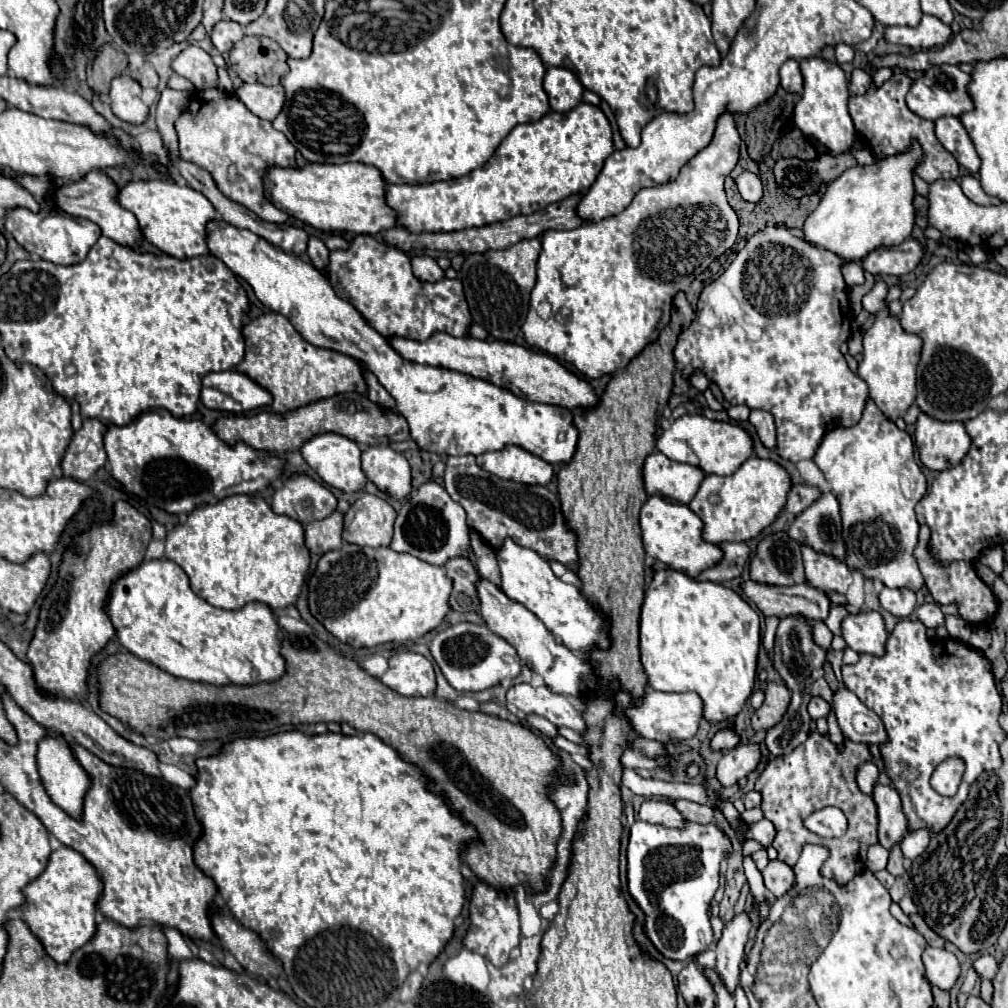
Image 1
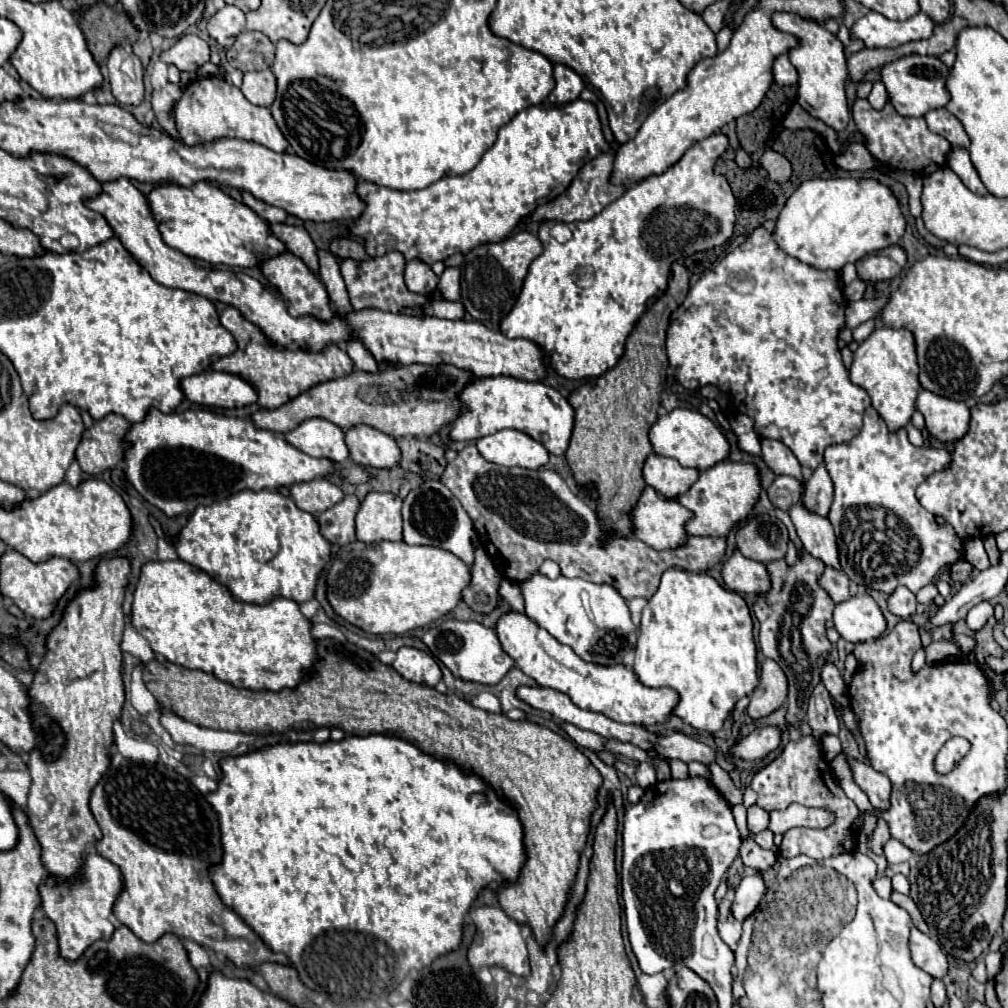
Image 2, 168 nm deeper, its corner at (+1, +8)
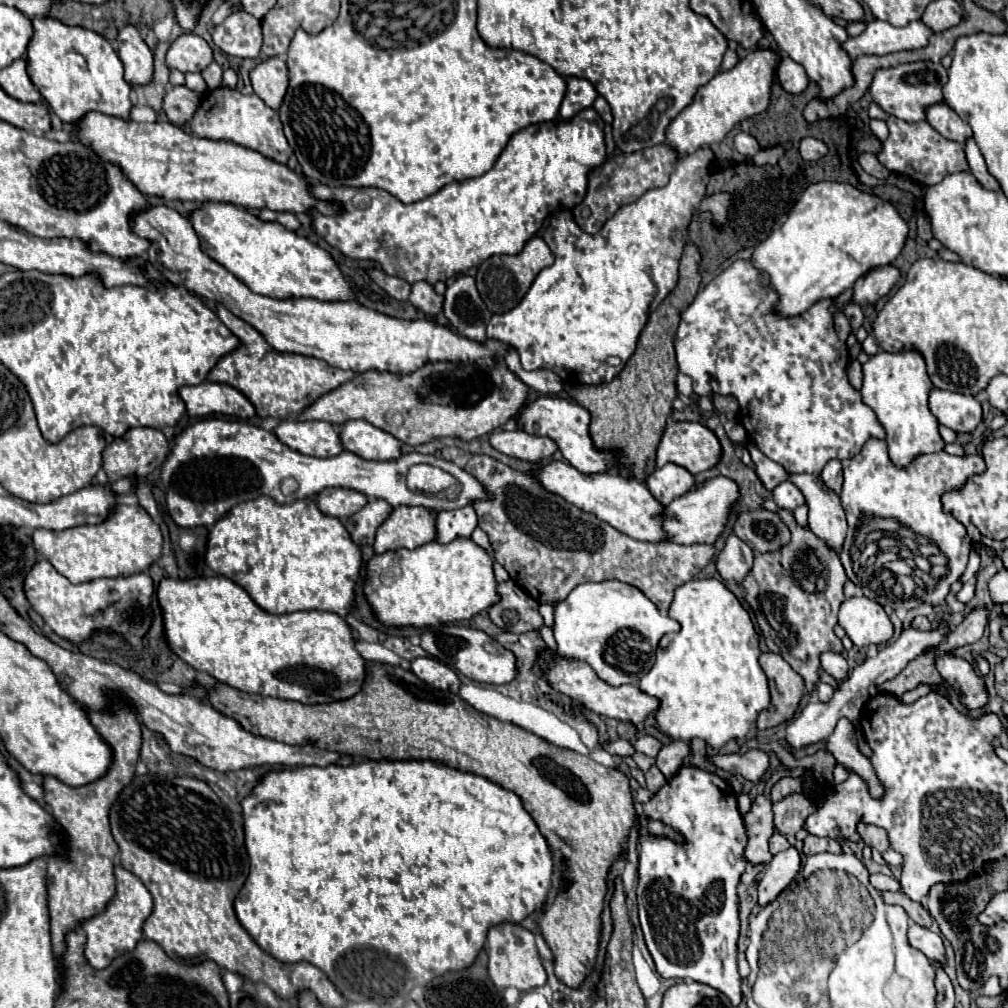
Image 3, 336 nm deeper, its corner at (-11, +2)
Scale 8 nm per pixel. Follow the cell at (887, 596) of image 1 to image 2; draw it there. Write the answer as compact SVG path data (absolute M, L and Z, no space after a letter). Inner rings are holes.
M896 587L896 591L888 597L888 609L902 619L908 619L910 615L914 615L916 605L918 605L916 595L906 587Z

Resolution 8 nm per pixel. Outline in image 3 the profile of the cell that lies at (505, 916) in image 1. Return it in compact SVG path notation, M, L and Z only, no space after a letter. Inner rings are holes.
M498 925L488 933L488 973L496 987L516 987L520 993L530 991L534 987L542 987L546 983L546 971L542 967L534 935L520 925Z

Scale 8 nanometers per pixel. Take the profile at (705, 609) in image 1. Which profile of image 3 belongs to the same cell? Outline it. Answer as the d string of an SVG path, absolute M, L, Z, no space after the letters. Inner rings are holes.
M692 579L676 589L670 617L674 617L682 625L682 629L680 633L668 633L666 637L662 637L656 653L656 663L640 681L640 691L656 697L660 703L654 711L658 727L672 739L702 739L712 749L720 749L732 739L746 737L758 713L770 705L768 681L758 663L758 635L754 631L750 615L718 579Z

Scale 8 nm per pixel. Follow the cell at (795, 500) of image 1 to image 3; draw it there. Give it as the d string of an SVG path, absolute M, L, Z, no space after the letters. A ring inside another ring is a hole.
M784 481L782 485L778 485L772 491L772 499L778 507L784 507L784 509L790 509L790 511L794 511L796 507L800 507L804 503L804 495L790 481Z

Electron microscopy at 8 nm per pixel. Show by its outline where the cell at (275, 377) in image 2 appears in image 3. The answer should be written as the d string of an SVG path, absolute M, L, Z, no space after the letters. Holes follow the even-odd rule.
M222 303L216 305L218 319L240 339L240 345L228 355L220 357L216 367L208 373L208 381L224 383L238 389L256 409L258 417L274 417L274 419L296 419L306 407L310 407L318 397L330 393L342 383L350 381L354 373L336 369L322 359L280 353L272 349L266 339L246 321L232 315Z

